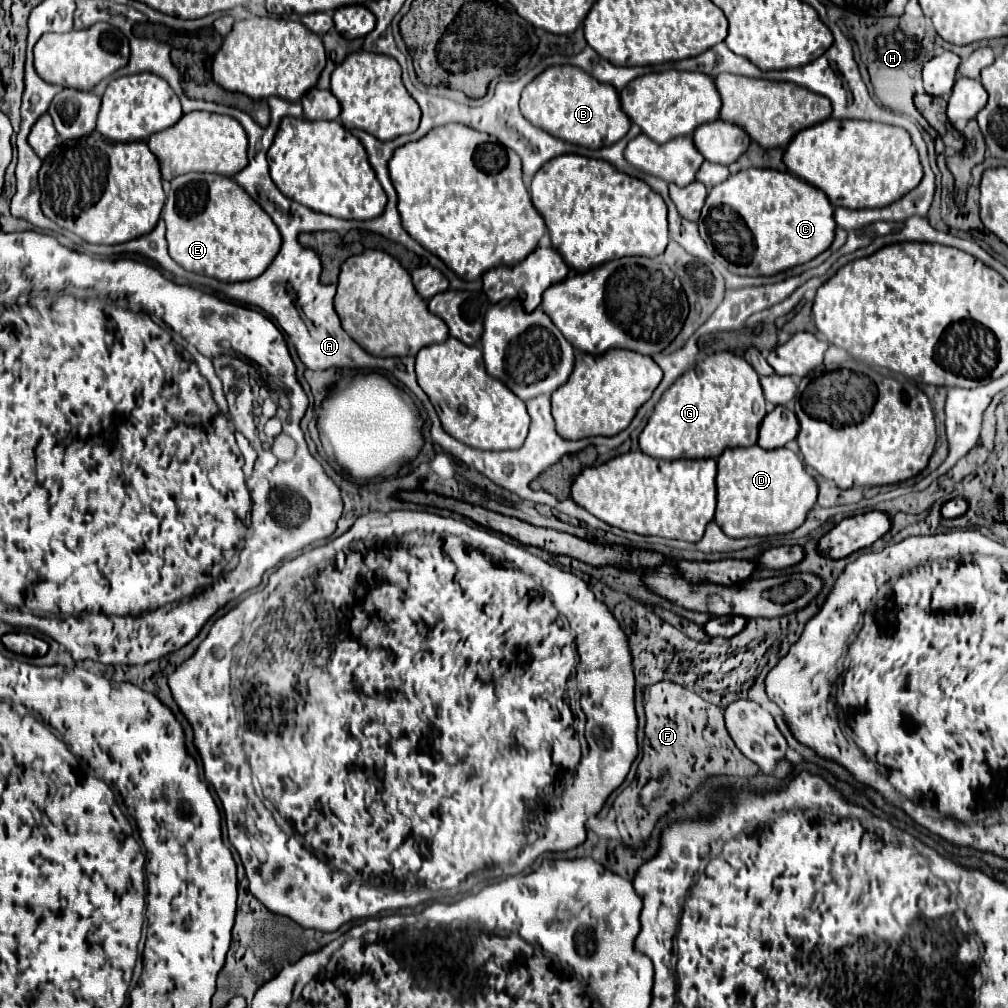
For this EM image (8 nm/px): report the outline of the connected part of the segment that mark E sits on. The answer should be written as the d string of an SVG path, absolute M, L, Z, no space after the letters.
M186 173L170 183L162 211L170 257L186 271L224 283L260 277L280 251L282 237L270 215L234 179L212 173Z

